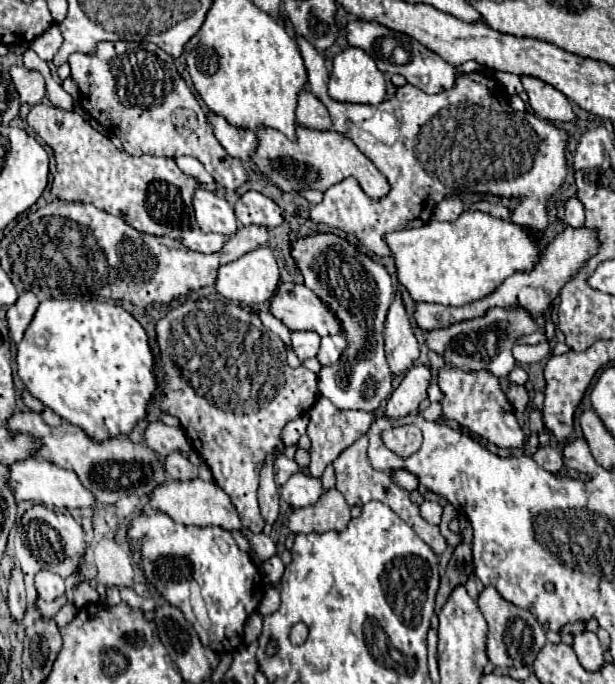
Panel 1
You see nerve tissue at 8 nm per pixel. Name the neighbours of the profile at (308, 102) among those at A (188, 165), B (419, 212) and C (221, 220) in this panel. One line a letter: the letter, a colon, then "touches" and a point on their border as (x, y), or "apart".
A: apart
B: touches (323, 106)
C: apart

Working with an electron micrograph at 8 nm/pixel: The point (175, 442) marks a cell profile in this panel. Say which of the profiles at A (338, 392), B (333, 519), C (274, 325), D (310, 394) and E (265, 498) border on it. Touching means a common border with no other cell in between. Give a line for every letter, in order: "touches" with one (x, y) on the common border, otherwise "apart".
A: apart
B: apart
C: apart
D: touches (187, 436)
E: apart

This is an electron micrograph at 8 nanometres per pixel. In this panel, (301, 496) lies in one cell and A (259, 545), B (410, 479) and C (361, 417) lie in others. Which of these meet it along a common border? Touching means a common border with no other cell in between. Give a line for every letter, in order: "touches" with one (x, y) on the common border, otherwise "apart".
A: apart
B: apart
C: touches (312, 476)

